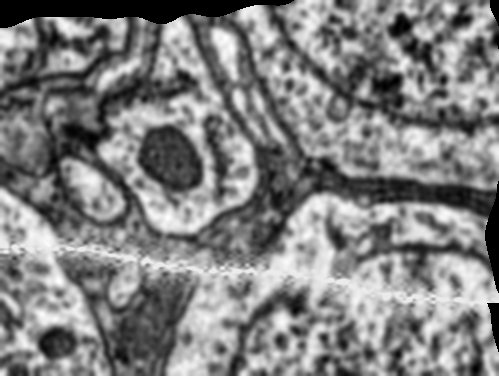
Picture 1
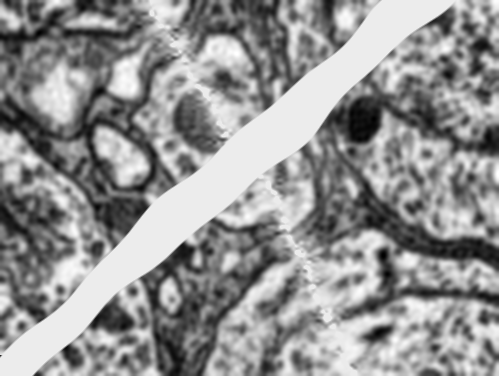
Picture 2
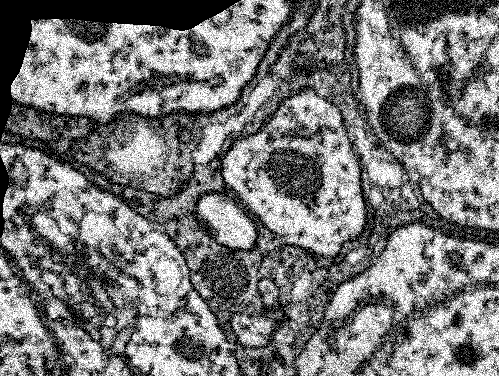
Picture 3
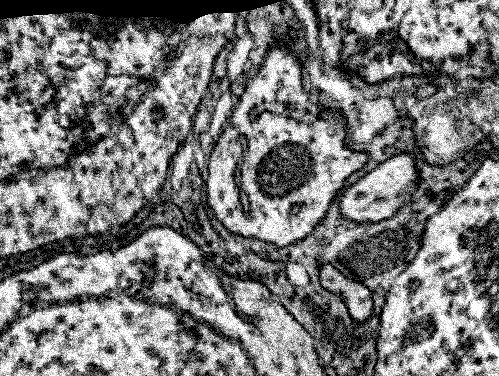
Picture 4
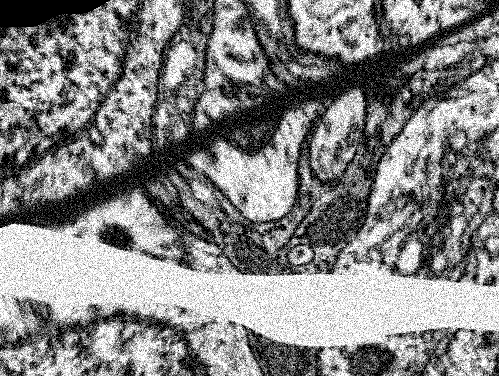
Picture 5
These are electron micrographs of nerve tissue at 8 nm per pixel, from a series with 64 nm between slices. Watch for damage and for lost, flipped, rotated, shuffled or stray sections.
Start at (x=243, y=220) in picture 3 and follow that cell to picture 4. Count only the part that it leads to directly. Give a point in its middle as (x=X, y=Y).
(x=372, y=201)

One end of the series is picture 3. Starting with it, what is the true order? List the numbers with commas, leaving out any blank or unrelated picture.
3, 2, 4, 1, 5

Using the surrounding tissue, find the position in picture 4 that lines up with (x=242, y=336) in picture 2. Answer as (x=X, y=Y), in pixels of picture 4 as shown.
(x=283, y=353)

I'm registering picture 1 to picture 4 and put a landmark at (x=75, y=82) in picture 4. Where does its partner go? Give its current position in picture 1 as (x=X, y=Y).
(x=380, y=33)

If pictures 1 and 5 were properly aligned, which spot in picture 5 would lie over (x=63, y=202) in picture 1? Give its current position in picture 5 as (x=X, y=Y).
(x=360, y=149)

